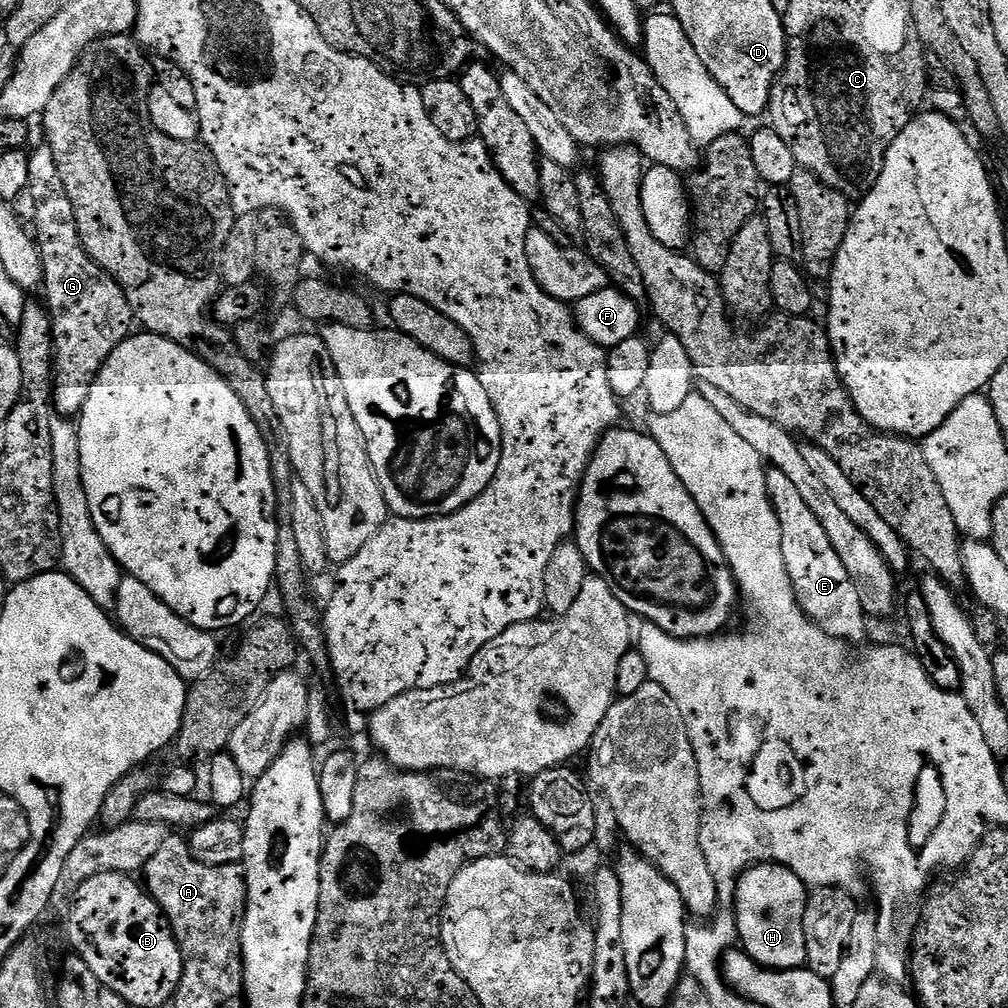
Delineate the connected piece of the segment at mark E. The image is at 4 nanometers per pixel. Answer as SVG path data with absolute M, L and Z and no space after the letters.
M769 467L765 480L769 500L781 524L785 571L789 574L793 594L801 610L813 623L836 640L853 642L852 640L862 639L864 631L868 628L867 622L869 623L862 606L862 598L858 598L858 590L850 574L846 574L846 566L842 566L838 550L830 546L830 538L826 538L822 522L818 522L814 510L806 506L802 494L794 487L794 482L790 482L790 478L782 474L782 470Z

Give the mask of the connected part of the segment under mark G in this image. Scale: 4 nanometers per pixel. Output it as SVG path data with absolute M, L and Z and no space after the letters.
M46 142L41 143L41 148L31 149L26 191L34 196L37 206L30 224L34 229L34 239L42 258L44 271L42 293L44 292L45 296L43 299L46 301L48 315L52 318L52 350L56 374L54 408L65 418L76 418L86 406L86 398L90 398L90 386L94 386L94 382L100 377L102 366L108 361L110 354L118 350L120 343L128 339L133 331L132 307L130 302L126 302L122 286L118 286L118 282L110 278L110 274L106 274L102 266L94 263L90 254L86 254L74 218L74 206L70 206L70 194L66 194L66 186L62 186L62 174L58 174L52 147Z

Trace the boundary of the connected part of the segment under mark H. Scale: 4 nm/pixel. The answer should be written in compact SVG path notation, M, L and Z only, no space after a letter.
M753 864L736 882L736 935L743 951L763 968L790 970L807 965L804 919L810 889L781 864Z

